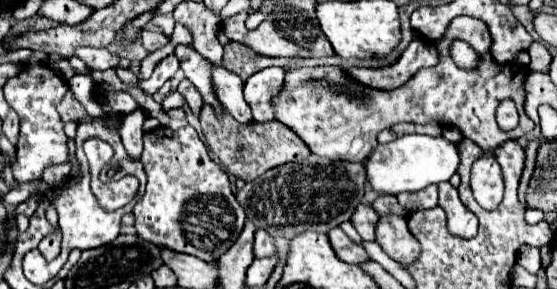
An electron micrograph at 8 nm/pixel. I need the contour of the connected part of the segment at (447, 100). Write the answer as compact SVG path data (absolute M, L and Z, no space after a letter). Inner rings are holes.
M458 16L452 20L452 24L446 30L446 36L434 44L436 50L440 52L440 64L434 68L422 68L412 80L408 80L402 88L384 92L384 90L374 90L374 88L366 88L356 84L354 80L350 80L342 68L336 66L316 66L316 68L296 68L296 70L288 70L286 74L286 82L282 92L274 98L274 110L276 116L282 124L286 124L288 128L292 128L310 148L312 154L316 156L326 156L330 160L346 160L346 162L362 162L370 156L370 152L378 146L378 132L382 132L388 126L400 124L400 122L416 122L416 124L426 124L426 122L438 122L442 126L458 126L464 138L474 140L482 150L484 150L484 158L476 160L476 164L472 166L472 192L476 202L486 208L486 210L494 210L498 208L498 204L502 202L504 196L504 182L502 182L502 172L498 162L492 156L492 150L498 148L502 142L506 140L516 140L518 136L524 136L528 132L532 132L534 122L524 114L524 78L526 78L526 70L518 64L496 64L490 56L490 32L486 28L486 24L482 24L482 20L470 18L470 16ZM454 40L464 40L468 42L474 52L478 54L478 66L464 70L458 68L450 56L450 46ZM510 98L516 102L518 114L520 114L520 124L510 130L510 132L502 132L496 124L496 108L498 104Z

